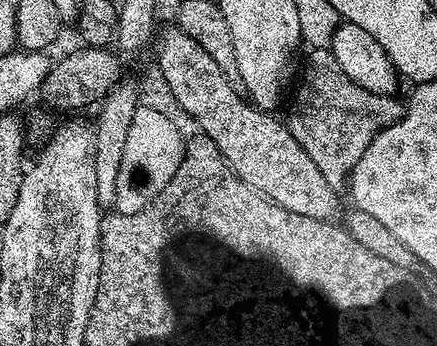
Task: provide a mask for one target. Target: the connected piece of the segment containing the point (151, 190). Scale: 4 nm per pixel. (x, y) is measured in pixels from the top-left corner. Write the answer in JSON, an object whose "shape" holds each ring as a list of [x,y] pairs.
{"shape":[[[144,102],[139,103],[127,132],[122,168],[116,177],[115,209],[124,215],[134,215],[151,205],[181,167],[187,143],[170,117]]]}

